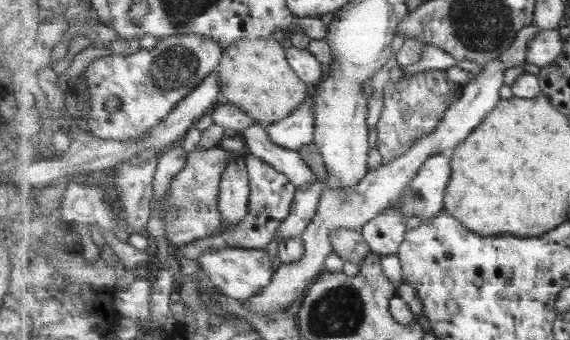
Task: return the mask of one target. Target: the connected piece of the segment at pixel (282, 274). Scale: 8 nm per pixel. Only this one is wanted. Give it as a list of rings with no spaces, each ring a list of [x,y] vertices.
[[[535,24],[523,28],[517,36],[517,40],[504,52],[502,57],[495,58],[494,61],[481,69],[481,72],[474,76],[463,87],[463,95],[447,110],[447,115],[443,118],[440,126],[428,136],[421,138],[417,143],[400,158],[395,158],[388,164],[381,164],[375,170],[370,171],[367,177],[352,188],[327,188],[323,192],[322,199],[317,210],[317,215],[313,218],[310,226],[301,234],[305,240],[305,255],[294,263],[283,263],[278,266],[275,276],[268,286],[264,286],[260,294],[245,301],[247,307],[254,312],[268,316],[271,312],[288,309],[294,300],[305,295],[308,286],[320,274],[320,270],[325,268],[325,260],[333,250],[331,234],[336,229],[351,228],[360,231],[363,226],[376,218],[380,213],[391,208],[394,202],[400,200],[404,189],[411,180],[419,173],[420,168],[433,156],[450,153],[460,146],[468,136],[486,120],[486,117],[496,108],[501,101],[500,88],[505,84],[505,72],[509,68],[523,65],[527,62],[528,44],[534,40],[534,35],[540,30]]]

